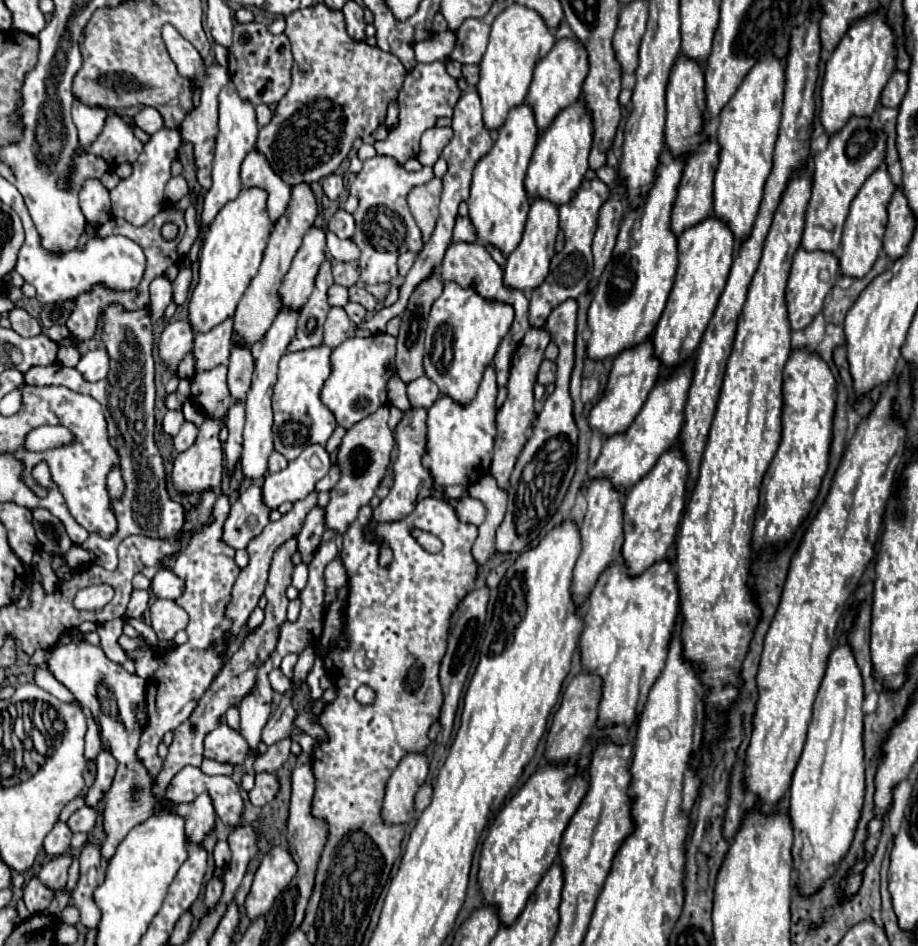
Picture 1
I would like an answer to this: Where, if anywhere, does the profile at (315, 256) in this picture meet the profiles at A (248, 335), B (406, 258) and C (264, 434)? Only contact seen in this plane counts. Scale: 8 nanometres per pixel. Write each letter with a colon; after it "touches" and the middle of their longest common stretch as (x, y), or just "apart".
A: touches (290, 266)
B: apart
C: touches (291, 307)

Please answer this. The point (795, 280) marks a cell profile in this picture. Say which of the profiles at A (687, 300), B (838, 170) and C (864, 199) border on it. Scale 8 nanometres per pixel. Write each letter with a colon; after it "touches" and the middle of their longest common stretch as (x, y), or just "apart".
A: apart
B: touches (818, 249)
C: touches (839, 263)

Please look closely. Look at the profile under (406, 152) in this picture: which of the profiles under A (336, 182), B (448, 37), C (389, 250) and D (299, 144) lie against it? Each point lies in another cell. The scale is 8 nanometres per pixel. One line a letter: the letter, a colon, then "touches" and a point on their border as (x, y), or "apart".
A: apart
B: touches (431, 61)
C: touches (391, 158)
D: touches (401, 85)

